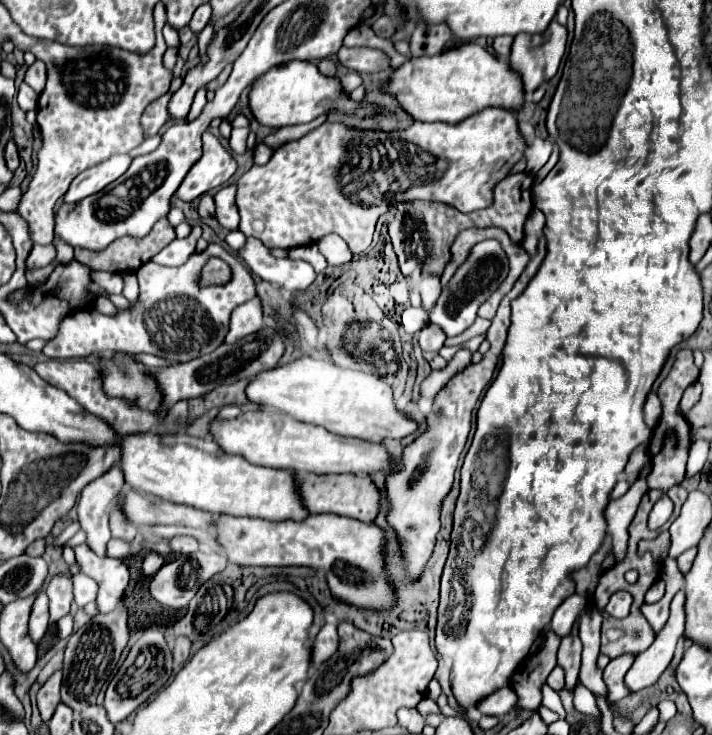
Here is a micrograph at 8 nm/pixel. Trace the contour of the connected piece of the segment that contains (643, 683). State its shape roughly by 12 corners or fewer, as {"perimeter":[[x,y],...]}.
{"perimeter":[[679,590],[663,632],[635,658],[625,686],[643,690],[655,684],[671,662],[685,632]]}

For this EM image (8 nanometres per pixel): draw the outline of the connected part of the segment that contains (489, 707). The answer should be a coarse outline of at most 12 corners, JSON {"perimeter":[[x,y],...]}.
{"perimeter":[[497,690],[477,710],[503,718],[515,710],[515,692]]}

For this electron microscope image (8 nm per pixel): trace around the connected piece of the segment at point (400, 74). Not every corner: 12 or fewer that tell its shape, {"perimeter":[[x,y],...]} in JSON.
{"perimeter":[[477,42],[397,68],[387,90],[421,122],[521,110],[519,72]]}

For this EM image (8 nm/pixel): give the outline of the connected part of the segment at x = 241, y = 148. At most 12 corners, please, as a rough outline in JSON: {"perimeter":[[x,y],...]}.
{"perimeter":[[233,128],[229,146],[235,152],[247,150],[251,128]]}

